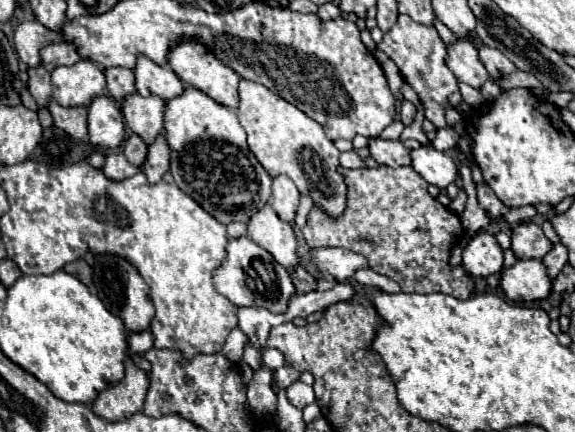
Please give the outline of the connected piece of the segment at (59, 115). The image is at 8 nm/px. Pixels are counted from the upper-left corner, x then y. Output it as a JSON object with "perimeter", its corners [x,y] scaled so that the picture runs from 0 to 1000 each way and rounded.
{"perimeter":[[[87,229],[83,257],[94,275],[94,294],[111,299],[118,313],[153,326],[153,294],[150,294],[150,248],[108,248],[94,229]]]}

